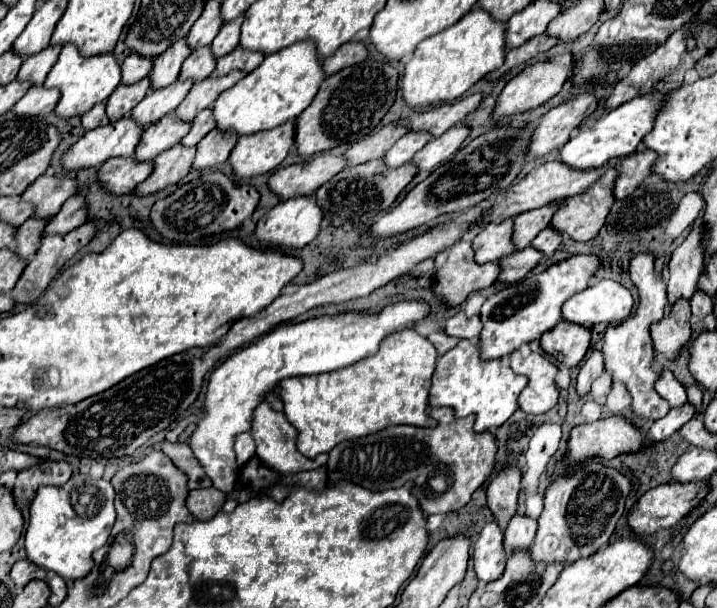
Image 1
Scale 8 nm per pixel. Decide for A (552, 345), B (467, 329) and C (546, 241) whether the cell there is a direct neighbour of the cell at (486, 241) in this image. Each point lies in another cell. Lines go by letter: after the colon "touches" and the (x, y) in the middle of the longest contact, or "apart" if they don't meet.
A: apart
B: apart
C: apart

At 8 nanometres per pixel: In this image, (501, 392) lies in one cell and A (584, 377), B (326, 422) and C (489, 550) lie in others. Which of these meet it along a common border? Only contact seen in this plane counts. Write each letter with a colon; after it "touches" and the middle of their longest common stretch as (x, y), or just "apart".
A: apart
B: touches (430, 383)
C: apart

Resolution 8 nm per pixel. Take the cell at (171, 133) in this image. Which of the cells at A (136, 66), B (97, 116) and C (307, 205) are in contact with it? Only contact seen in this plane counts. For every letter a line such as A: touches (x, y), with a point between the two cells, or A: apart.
A: apart
B: apart
C: apart

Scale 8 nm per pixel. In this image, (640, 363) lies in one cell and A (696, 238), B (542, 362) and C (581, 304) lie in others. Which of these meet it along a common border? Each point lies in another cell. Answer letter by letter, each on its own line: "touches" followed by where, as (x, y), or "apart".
A: touches (666, 291)
B: apart
C: touches (623, 318)

